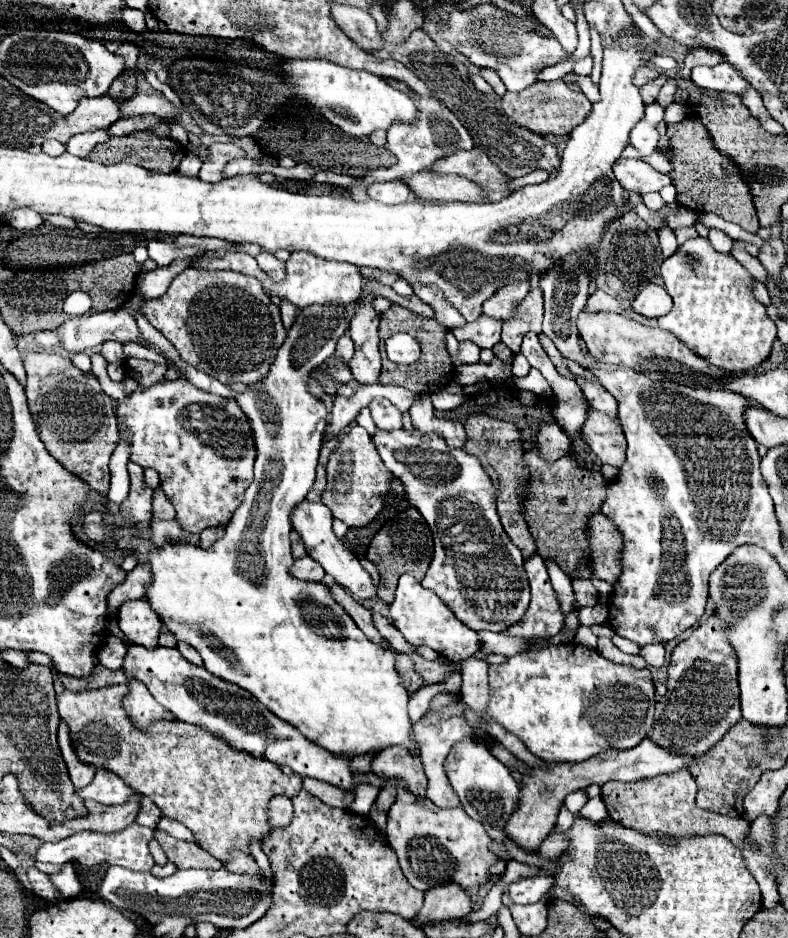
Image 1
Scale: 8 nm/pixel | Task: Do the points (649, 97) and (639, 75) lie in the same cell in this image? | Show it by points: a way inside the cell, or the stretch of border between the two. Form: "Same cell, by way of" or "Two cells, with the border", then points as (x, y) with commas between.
Two cells, with the border (639, 89), (642, 86), (644, 86), (644, 84), (647, 84), (649, 81), (655, 80), (658, 76), (660, 76), (660, 73)

